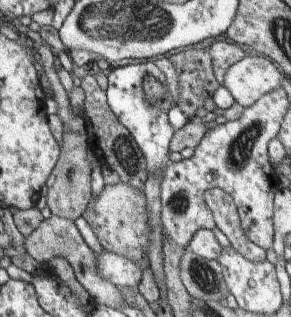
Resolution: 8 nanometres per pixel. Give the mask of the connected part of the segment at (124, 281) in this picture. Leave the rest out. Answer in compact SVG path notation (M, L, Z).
M107 251L94 253L96 270L100 276L106 275L119 288L137 288L142 279L142 269L129 258Z

